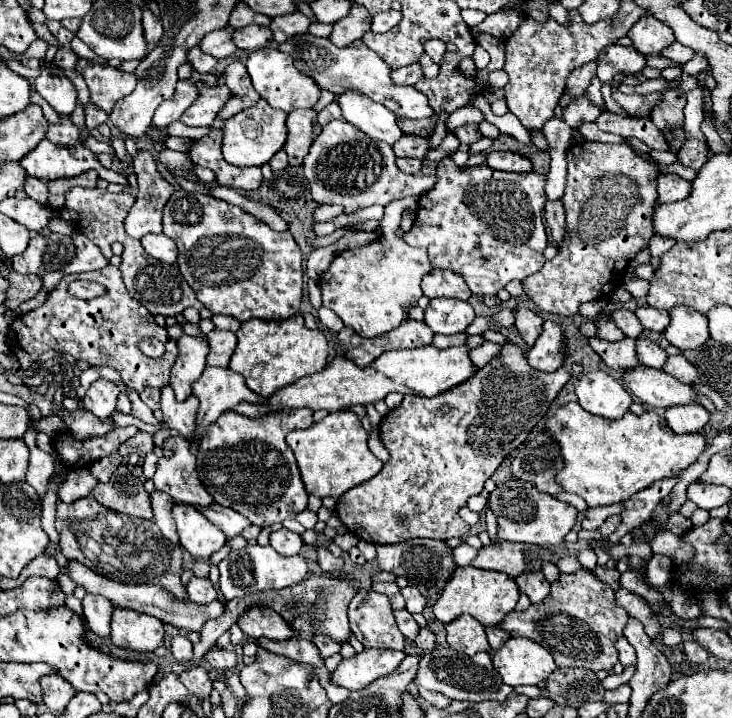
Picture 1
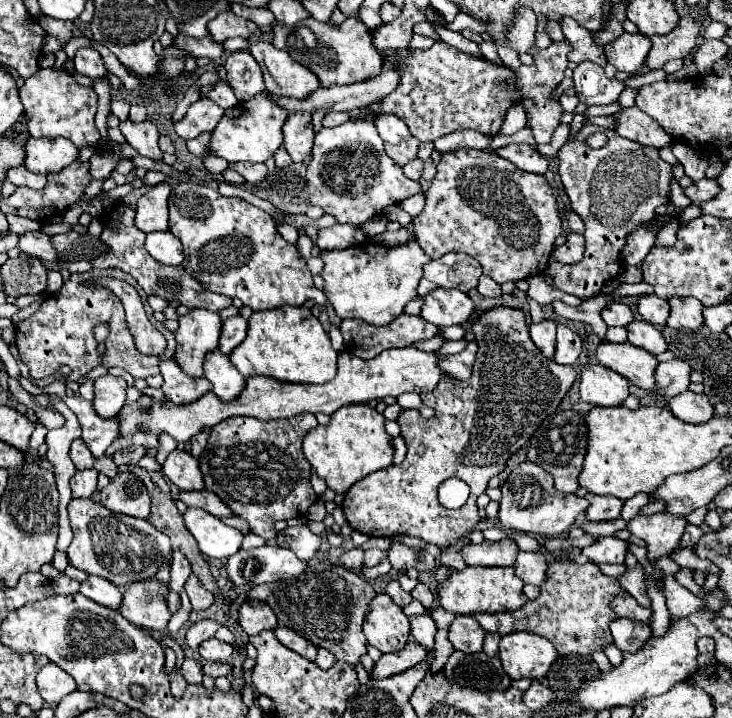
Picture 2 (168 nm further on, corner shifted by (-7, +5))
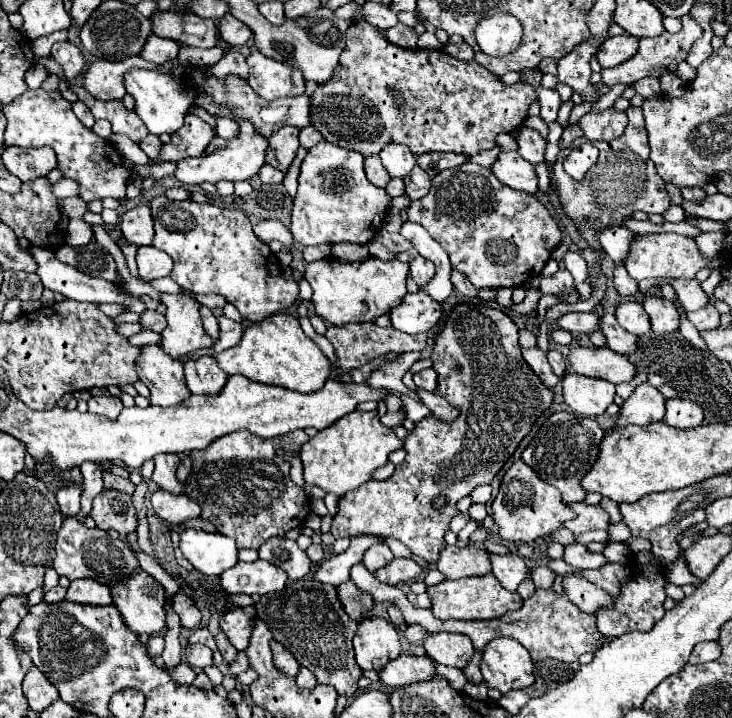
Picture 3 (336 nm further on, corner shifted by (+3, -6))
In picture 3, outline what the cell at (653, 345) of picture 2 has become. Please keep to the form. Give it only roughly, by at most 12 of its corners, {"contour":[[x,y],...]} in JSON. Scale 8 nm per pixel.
{"contour":[[602,315],[600,331],[608,349],[632,355],[638,337],[624,331],[614,315]]}

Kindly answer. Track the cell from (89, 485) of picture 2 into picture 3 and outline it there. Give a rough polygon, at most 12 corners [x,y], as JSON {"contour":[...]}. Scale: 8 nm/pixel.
{"contour":[[62,487],[56,499],[62,515],[80,513],[82,487]]}

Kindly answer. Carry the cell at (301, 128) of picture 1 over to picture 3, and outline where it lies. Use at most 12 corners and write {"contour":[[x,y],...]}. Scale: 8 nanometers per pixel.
{"contour":[[298,129],[272,133],[266,163],[286,173],[300,147]]}

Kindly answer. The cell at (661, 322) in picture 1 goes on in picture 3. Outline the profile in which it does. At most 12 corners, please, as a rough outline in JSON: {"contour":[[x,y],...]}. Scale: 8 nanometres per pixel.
{"contour":[[636,301],[620,303],[618,323],[634,333],[650,333],[650,319]]}

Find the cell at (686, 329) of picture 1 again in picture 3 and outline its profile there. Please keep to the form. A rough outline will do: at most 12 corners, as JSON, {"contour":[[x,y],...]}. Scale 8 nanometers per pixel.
{"contour":[[644,297],[652,331],[658,335],[680,329],[680,313],[664,297]]}

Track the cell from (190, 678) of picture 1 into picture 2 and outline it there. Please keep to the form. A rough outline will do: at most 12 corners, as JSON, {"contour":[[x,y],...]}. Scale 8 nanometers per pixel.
{"contour":[[226,662],[204,664],[204,674],[218,678],[232,672]]}

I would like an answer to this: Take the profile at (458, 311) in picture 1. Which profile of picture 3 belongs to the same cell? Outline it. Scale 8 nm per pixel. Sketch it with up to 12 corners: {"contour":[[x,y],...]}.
{"contour":[[426,291],[390,311],[394,329],[416,335],[442,319],[442,303]]}

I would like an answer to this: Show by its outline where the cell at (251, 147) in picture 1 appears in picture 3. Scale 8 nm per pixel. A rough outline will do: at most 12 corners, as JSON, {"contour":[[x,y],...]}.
{"contour":[[236,119],[236,137],[214,135],[200,157],[178,161],[182,183],[250,179],[268,139]]}

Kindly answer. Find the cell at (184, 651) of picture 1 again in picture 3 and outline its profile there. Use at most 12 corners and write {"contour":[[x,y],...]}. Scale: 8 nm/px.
{"contour":[[206,627],[194,629],[188,645],[208,645],[216,651],[216,641]]}

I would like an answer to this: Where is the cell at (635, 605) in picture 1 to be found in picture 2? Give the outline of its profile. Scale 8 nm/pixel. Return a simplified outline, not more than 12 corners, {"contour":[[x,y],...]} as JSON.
{"contour":[[638,562],[618,578],[620,586],[650,608],[644,566]]}

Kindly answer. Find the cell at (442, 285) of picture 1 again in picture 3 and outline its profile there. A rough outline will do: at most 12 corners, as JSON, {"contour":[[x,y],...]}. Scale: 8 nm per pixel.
{"contour":[[416,249],[398,253],[410,263],[410,277],[420,289],[436,275],[434,263],[428,263]]}

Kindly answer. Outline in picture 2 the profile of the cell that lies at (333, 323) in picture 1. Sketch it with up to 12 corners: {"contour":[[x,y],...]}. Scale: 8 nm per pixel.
{"contour":[[172,186],[184,270],[254,312],[326,304],[272,216]]}

